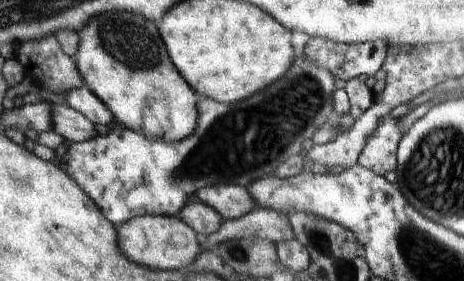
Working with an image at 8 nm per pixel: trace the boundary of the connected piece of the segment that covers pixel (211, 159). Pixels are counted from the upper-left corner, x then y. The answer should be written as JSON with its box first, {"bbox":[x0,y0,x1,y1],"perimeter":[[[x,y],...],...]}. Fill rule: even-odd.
{"bbox":[56,59,334,226],"perimeter":[[[312,59],[294,60],[288,72],[260,93],[237,103],[221,103],[203,98],[200,102],[200,121],[197,129],[181,141],[150,141],[128,127],[116,125],[105,135],[89,141],[70,143],[66,153],[56,163],[105,213],[114,226],[124,225],[130,218],[144,215],[177,216],[186,206],[188,197],[212,185],[240,185],[267,178],[290,156],[296,156],[302,142],[312,139],[314,132],[328,120],[332,112],[334,74]]]}

